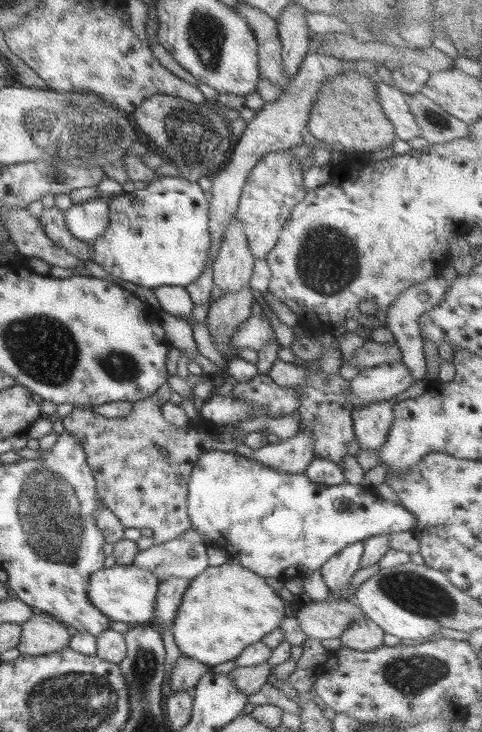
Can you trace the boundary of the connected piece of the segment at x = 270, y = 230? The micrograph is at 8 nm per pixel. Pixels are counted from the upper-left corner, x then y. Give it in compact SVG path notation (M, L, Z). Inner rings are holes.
M283 150L263 154L254 165L242 189L237 208L250 252L256 259L264 259L277 243L281 228L290 218L292 209L304 200L304 174L300 161Z

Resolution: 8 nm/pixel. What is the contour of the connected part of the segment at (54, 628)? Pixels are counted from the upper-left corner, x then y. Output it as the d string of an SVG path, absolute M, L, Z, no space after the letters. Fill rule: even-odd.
M46 613L33 614L22 627L21 637L16 648L21 655L44 656L68 647L71 635L67 625Z

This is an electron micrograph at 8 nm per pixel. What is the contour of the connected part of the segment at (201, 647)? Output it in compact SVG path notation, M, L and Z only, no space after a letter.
M230 558L220 566L209 566L189 581L172 624L181 654L213 668L238 658L244 648L276 630L286 617L286 602L268 581Z

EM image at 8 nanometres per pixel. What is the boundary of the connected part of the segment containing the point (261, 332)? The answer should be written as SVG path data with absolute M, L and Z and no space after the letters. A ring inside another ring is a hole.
M251 314L250 318L240 325L235 336L231 338L233 352L230 352L229 357L238 354L236 350L240 350L240 348L250 348L256 352L266 347L277 348L279 345L276 344L276 340L268 318L264 315Z

